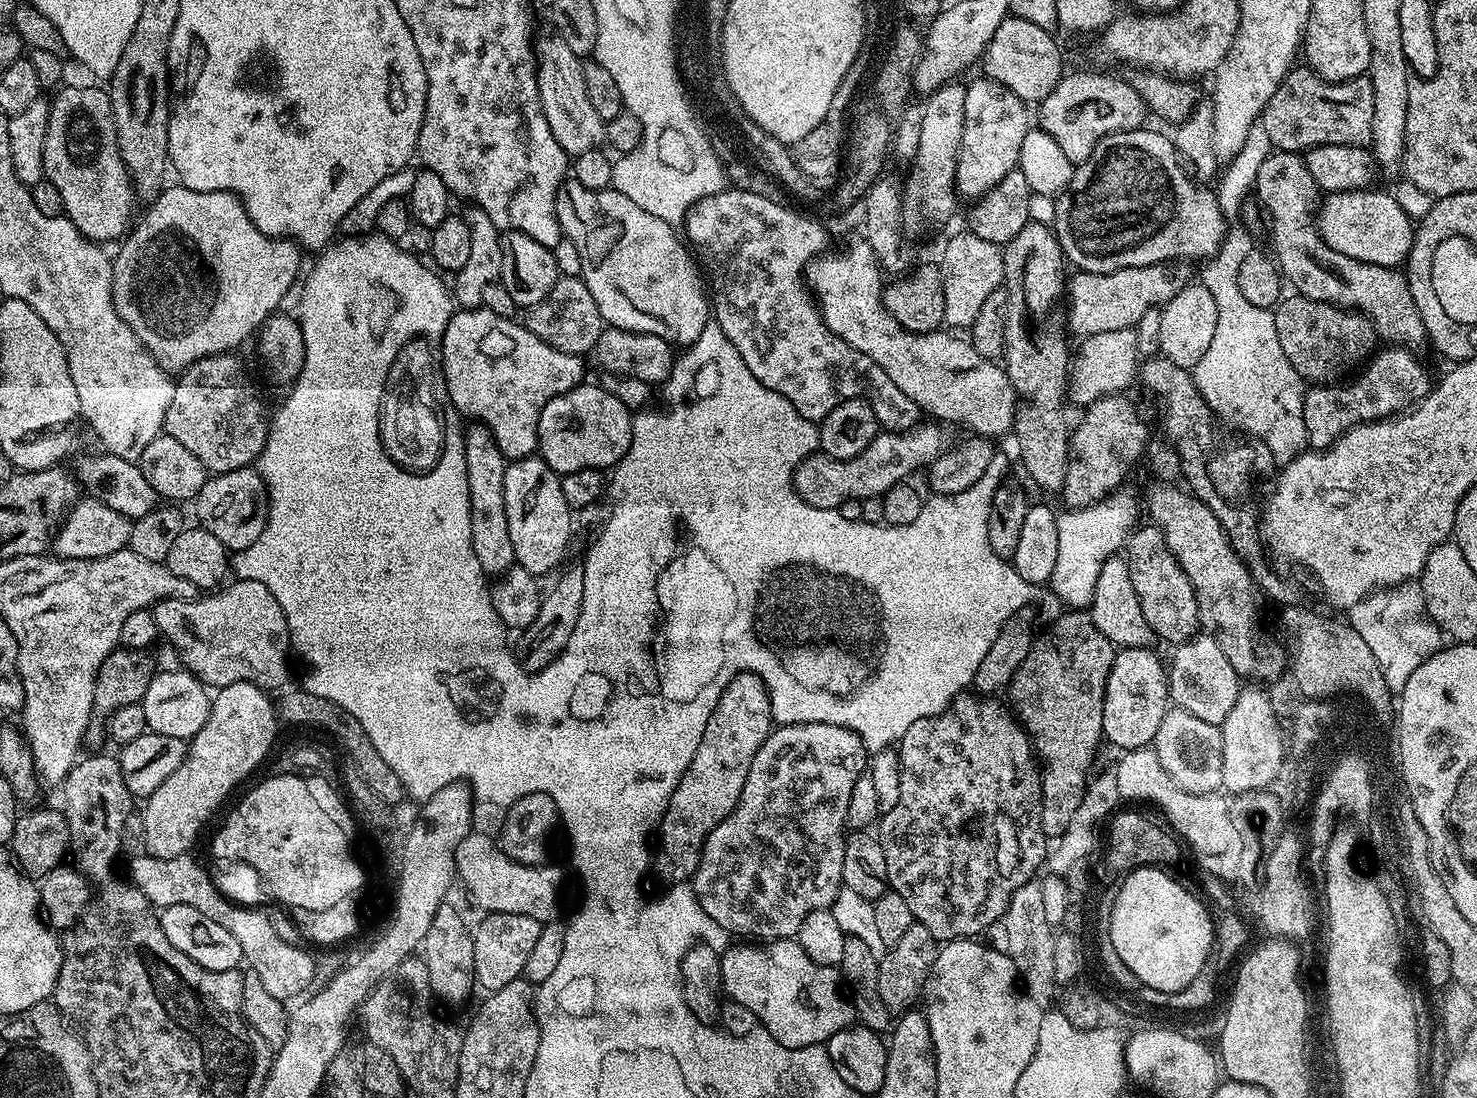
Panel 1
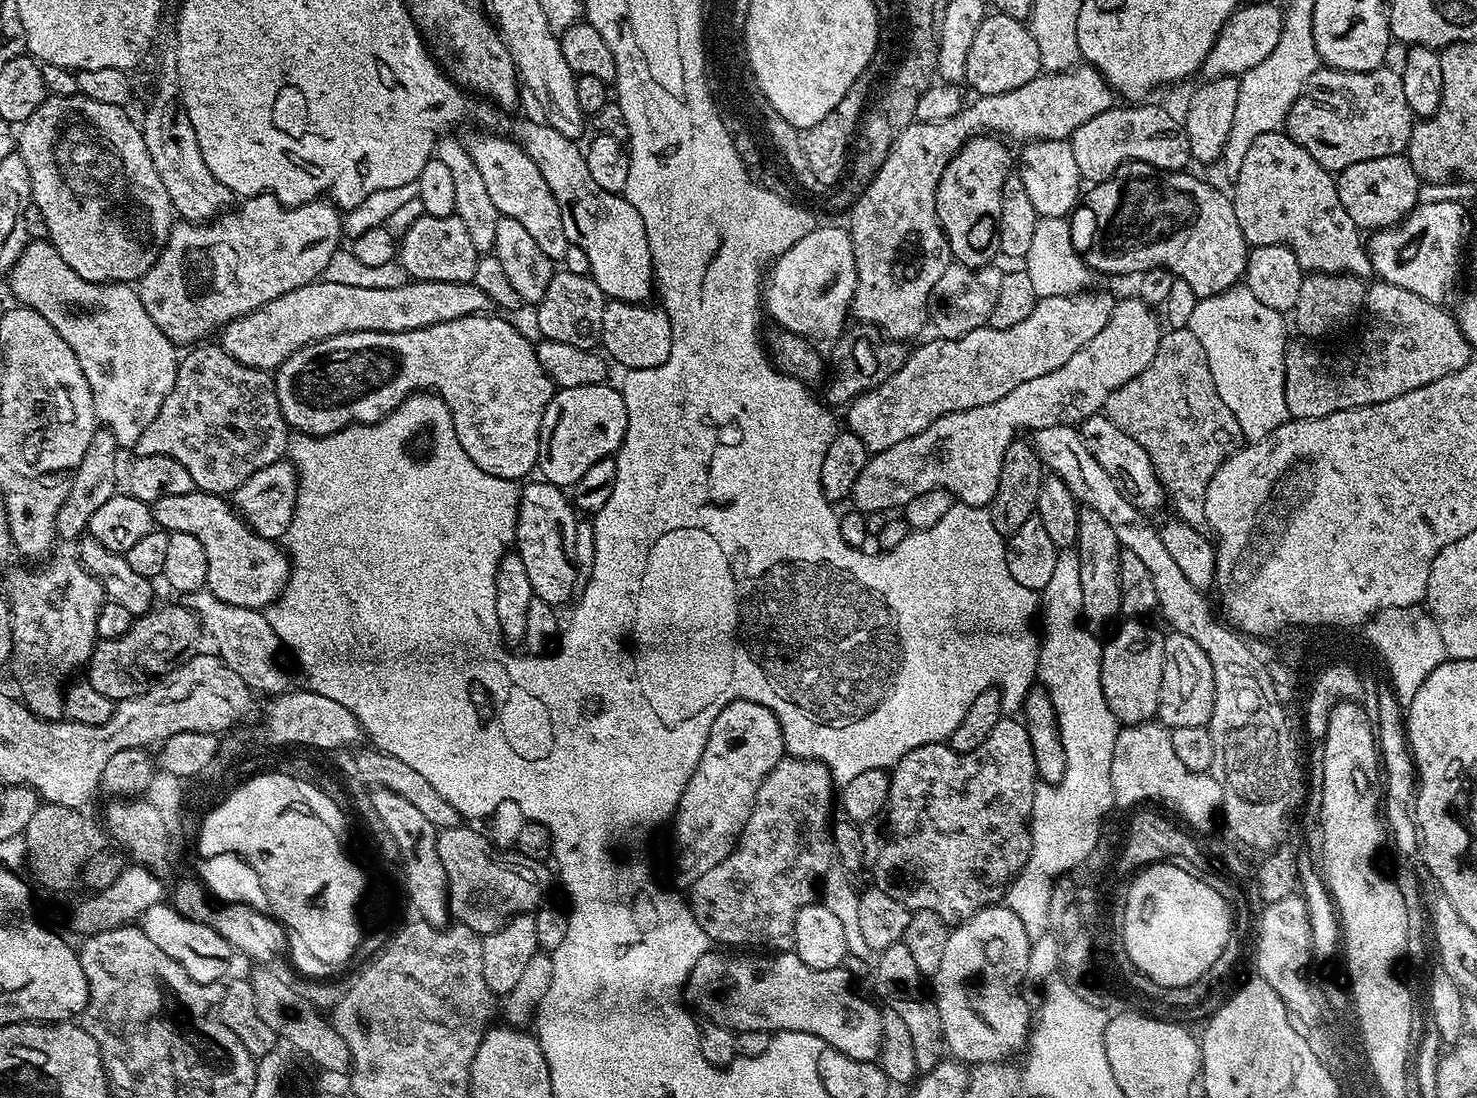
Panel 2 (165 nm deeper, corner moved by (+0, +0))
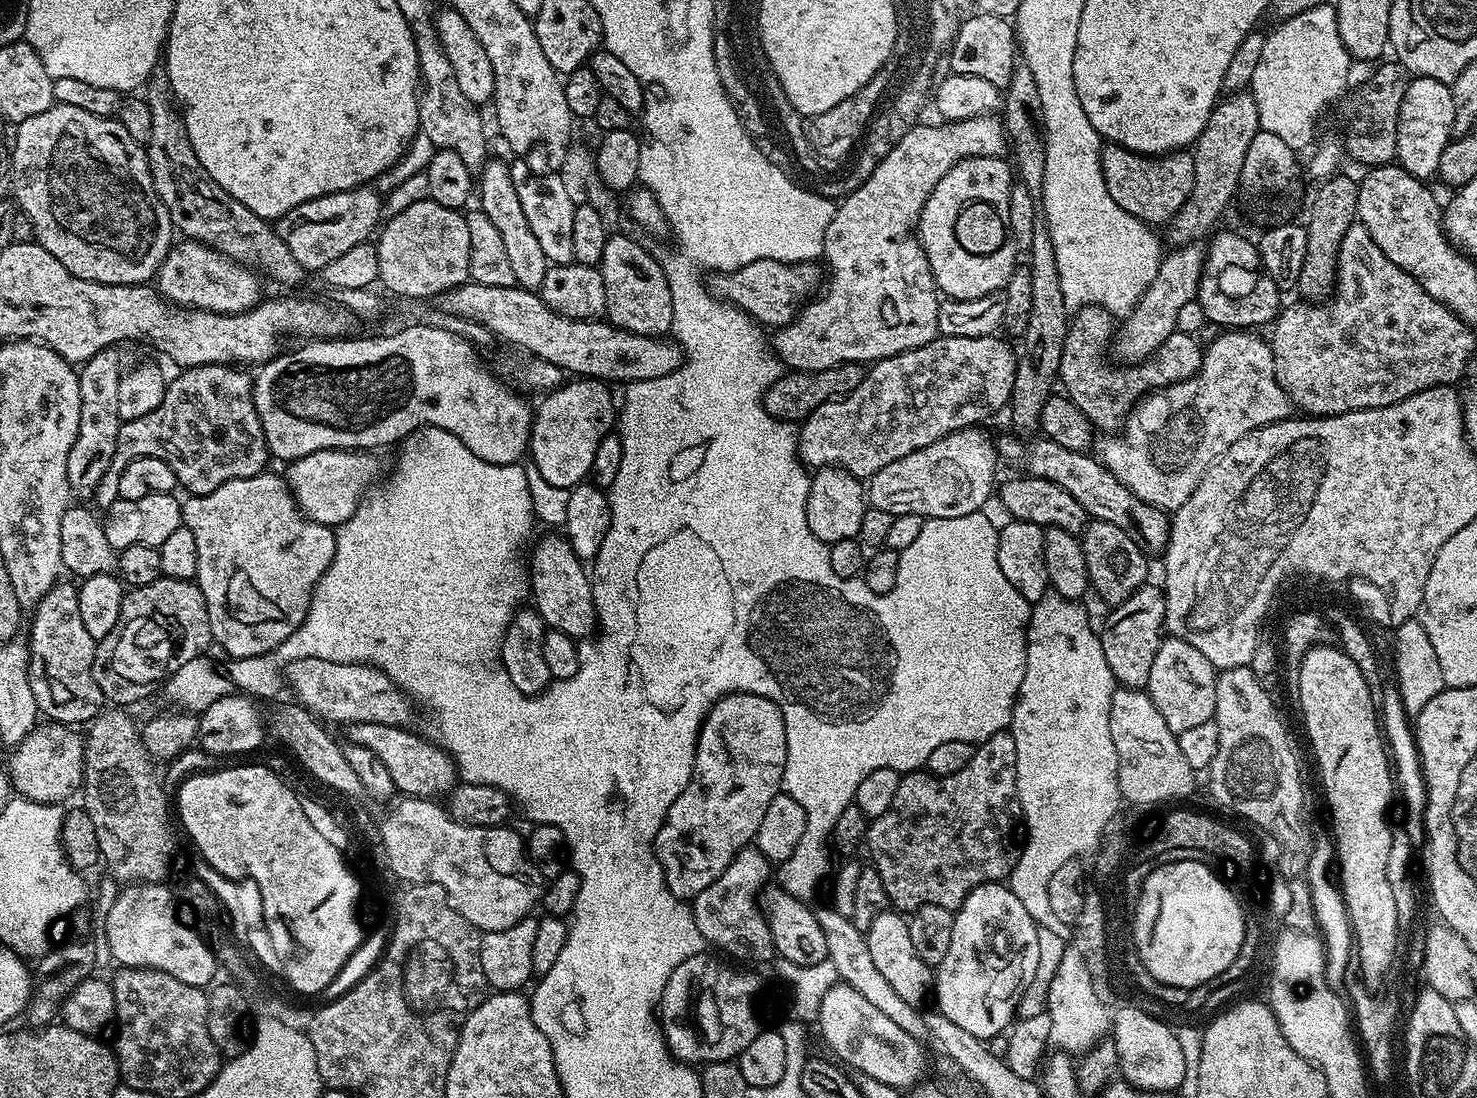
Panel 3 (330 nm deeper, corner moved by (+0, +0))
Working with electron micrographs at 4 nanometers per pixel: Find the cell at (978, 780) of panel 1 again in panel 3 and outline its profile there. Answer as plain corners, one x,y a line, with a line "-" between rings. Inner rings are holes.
1005,730
994,734
989,740
984,741
972,753
972,760
958,774
949,776
934,776
927,770
917,770
901,775
898,794
894,794
894,802
890,802
890,810
886,814
875,817
869,823
866,837
866,852
872,855
871,867
876,869
877,874
882,878
882,886
888,895
889,905
901,914
911,914
922,906
933,904
943,908
957,909
962,906
966,897
979,886
979,884
991,884
1003,881
1011,877
1012,868
1016,865
1014,848
1012,852
1012,827
1018,824
1018,817
1021,815
1020,802
1016,799
1016,763
1018,762
1018,750
1014,746
1014,738
1011,731

